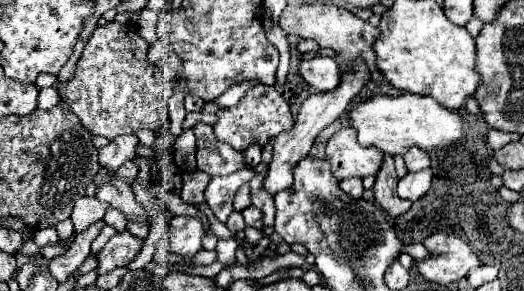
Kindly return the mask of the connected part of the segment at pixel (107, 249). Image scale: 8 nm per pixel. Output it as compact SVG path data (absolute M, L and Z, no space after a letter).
M128 230L116 232L112 240L98 254L98 272L110 272L118 266L126 266L142 250L144 238L136 238Z

